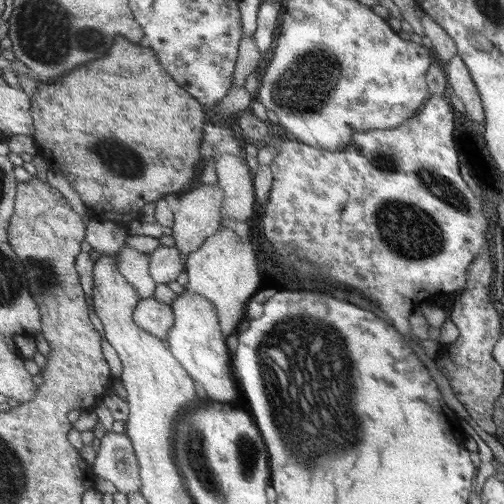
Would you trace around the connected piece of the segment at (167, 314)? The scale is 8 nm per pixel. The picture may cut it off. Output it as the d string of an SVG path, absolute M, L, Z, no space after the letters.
M154 297L141 299L136 307L135 319L140 328L146 329L160 339L167 338L168 331L175 326L174 309Z

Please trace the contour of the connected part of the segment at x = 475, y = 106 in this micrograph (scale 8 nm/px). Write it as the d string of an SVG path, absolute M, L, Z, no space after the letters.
M456 54L443 66L449 88L462 100L468 116L474 122L485 125L486 113L483 109L482 97L479 95L475 81L472 80L467 64L464 64L463 59Z

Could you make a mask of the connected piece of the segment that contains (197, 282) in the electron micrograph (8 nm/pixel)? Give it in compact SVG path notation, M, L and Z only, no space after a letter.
M225 222L198 250L190 252L185 261L185 271L188 274L186 291L206 296L219 309L219 324L228 336L236 334L246 314L248 300L260 288L260 272L252 246L248 242L240 242L232 231L231 226Z

